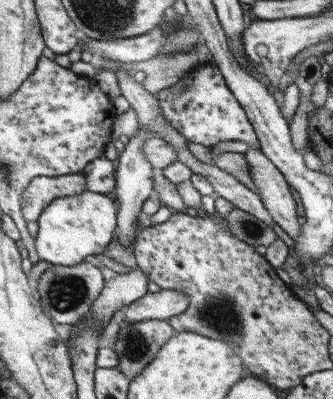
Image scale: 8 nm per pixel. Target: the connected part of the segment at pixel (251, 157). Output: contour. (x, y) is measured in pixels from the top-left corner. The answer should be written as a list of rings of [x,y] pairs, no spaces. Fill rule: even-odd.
[[[248,148],[244,155],[259,197],[275,222],[282,227],[280,230],[284,230],[284,234],[292,239],[296,238],[303,226],[298,222],[296,200],[290,191],[290,183],[260,149]]]

